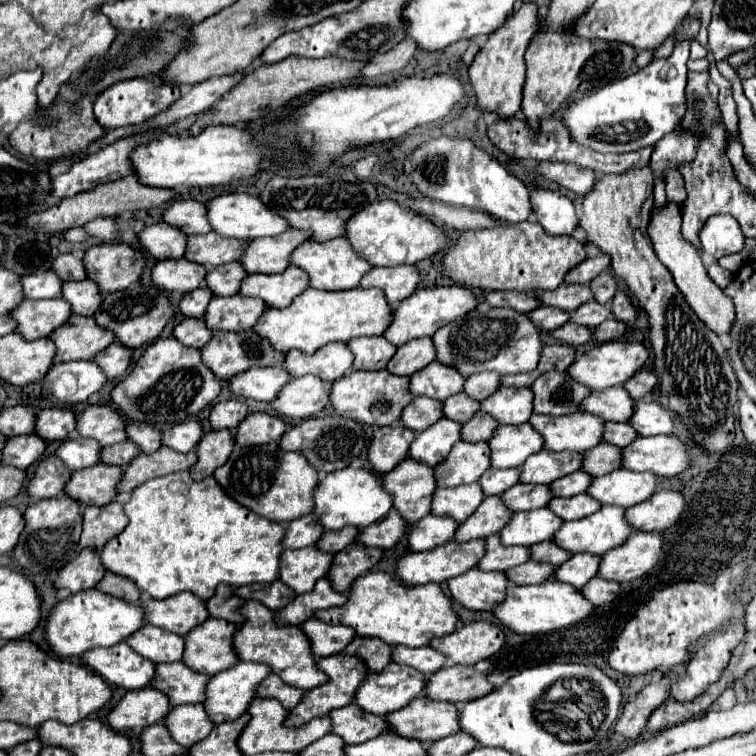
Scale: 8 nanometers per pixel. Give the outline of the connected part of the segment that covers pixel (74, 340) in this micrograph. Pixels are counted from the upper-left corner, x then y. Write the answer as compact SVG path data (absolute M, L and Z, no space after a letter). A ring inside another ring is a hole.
M73 314L63 328L51 332L49 338L57 346L53 364L69 360L91 360L95 352L107 348L113 342L113 334L109 330L99 328L95 320L77 314Z

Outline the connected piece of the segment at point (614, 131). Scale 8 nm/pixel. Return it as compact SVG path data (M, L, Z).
M677 44L669 58L655 60L643 70L577 100L565 114L565 124L569 126L571 136L583 146L611 154L655 146L665 134L681 124L681 118L687 112L687 60L689 44Z

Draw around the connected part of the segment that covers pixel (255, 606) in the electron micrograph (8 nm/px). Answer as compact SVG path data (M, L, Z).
M255 600L245 602L239 608L239 614L245 618L245 622L237 628L233 636L233 648L239 660L267 664L271 672L281 676L285 684L291 684L299 690L311 690L319 684L325 684L327 676L317 668L317 660L311 654L311 646L297 626L277 626L273 620L273 612Z

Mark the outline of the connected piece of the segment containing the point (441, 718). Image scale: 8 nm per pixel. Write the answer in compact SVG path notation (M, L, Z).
M423 696L411 700L407 708L387 714L385 722L389 726L389 732L419 740L423 746L459 730L455 704L429 700Z

